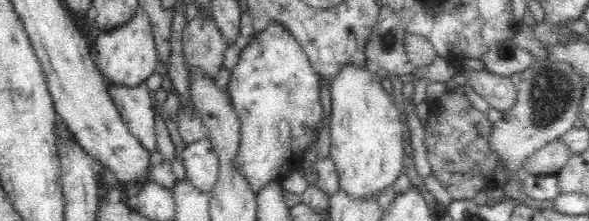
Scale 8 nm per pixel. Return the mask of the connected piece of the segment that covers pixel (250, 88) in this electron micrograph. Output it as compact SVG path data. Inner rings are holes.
M271 22L249 45L239 53L239 61L231 71L227 83L228 97L241 123L241 145L234 159L254 192L265 183L281 179L287 171L300 169L305 149L319 137L319 129L326 120L319 97L320 76L313 70L308 55L299 42L277 22Z

